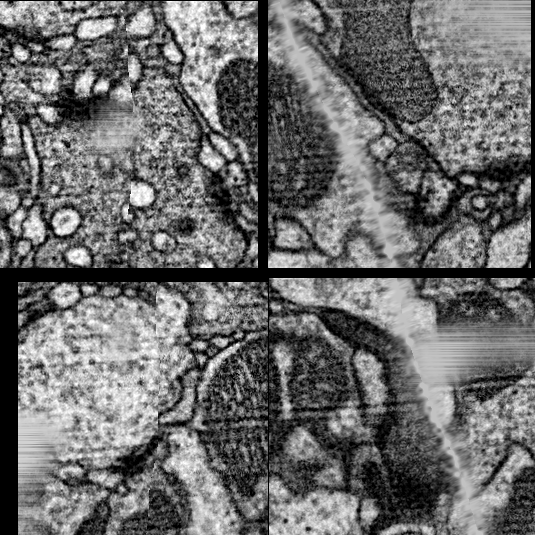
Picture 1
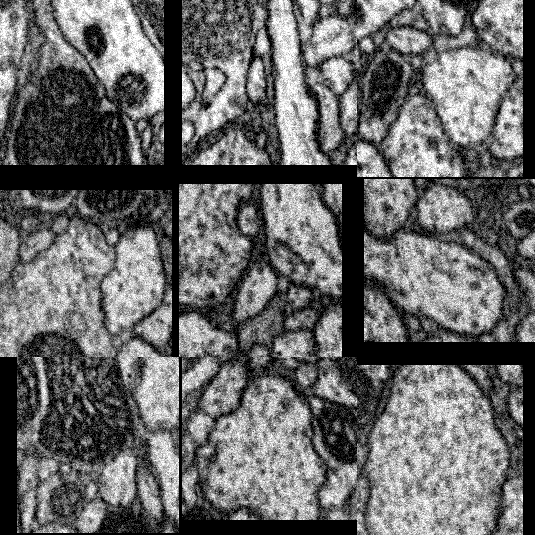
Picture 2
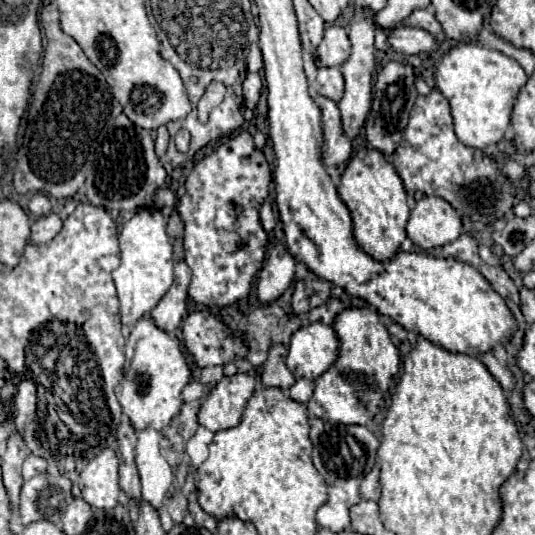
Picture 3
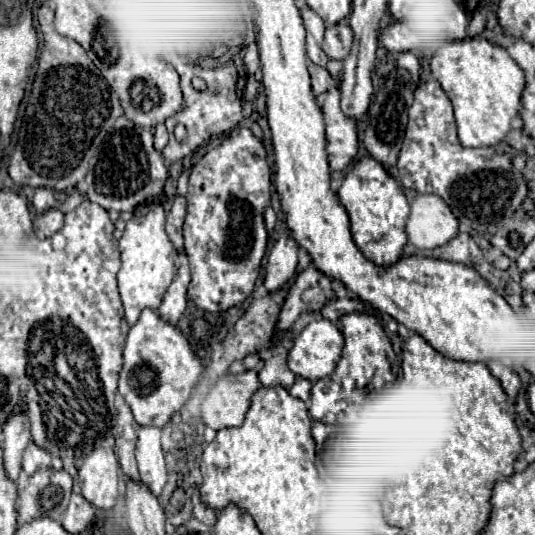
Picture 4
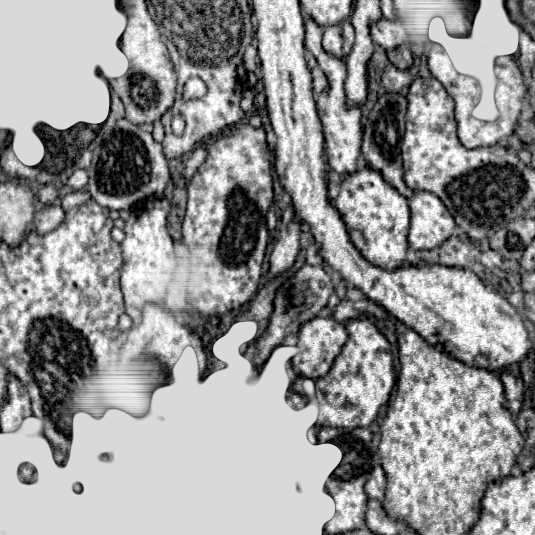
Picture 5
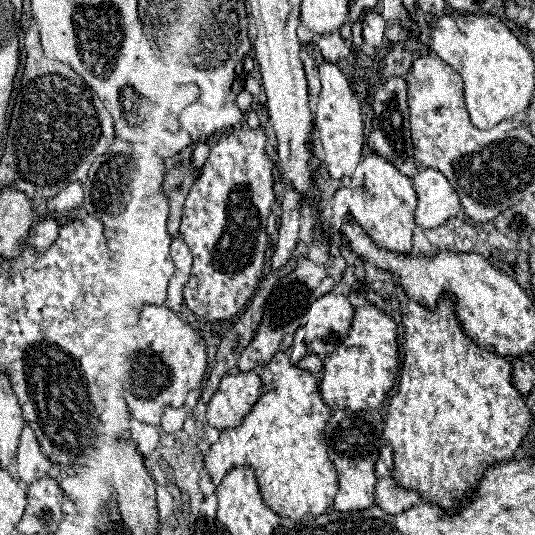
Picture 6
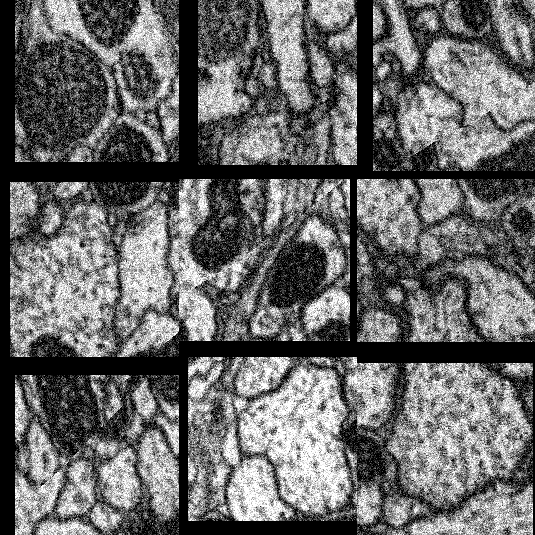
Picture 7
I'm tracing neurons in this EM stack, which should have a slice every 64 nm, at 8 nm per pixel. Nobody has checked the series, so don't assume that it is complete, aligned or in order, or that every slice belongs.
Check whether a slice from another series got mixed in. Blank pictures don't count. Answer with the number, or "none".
1

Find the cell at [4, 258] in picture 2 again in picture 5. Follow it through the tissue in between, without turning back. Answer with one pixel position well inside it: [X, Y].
[9, 209]

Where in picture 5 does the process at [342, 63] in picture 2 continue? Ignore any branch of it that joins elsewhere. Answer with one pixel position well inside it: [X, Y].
[319, 82]

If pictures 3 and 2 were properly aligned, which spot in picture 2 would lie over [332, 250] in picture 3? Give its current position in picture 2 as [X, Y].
[316, 255]

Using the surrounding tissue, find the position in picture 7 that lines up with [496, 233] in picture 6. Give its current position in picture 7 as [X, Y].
[502, 228]

